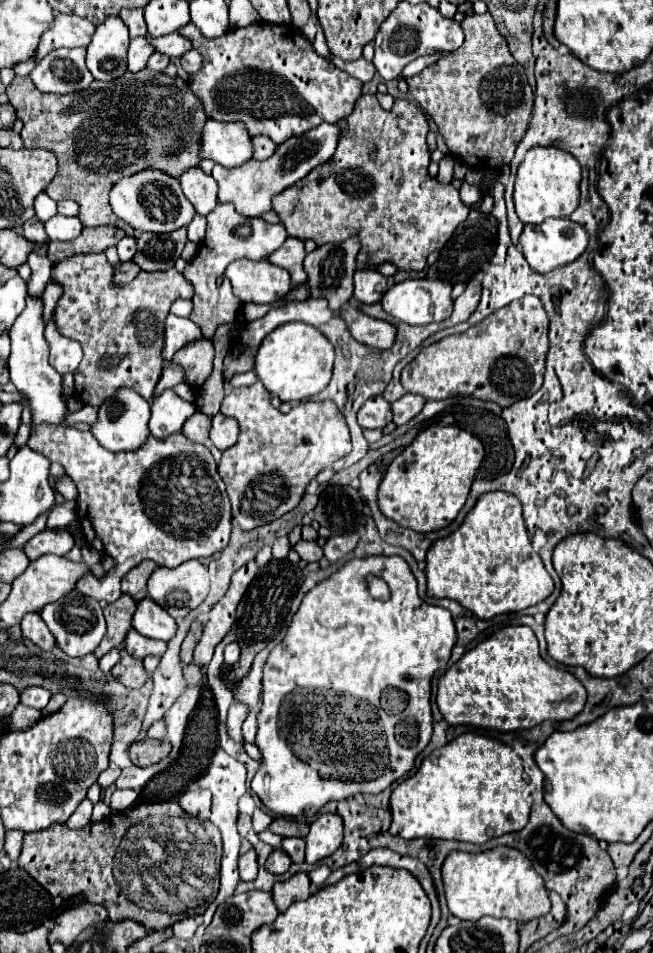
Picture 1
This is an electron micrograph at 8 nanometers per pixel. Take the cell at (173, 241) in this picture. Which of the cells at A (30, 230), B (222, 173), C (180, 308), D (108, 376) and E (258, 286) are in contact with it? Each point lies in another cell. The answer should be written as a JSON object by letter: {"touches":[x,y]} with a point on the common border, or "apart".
{"A":"apart","B":"apart","C":"apart","D":{"touches":[157,270]},"E":"apart"}

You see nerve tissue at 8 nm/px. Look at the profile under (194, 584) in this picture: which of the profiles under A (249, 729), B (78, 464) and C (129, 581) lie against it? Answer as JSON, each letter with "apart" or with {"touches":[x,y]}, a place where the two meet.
{"A":"apart","B":{"touches":[178,565]},"C":{"touches":[148,579]}}

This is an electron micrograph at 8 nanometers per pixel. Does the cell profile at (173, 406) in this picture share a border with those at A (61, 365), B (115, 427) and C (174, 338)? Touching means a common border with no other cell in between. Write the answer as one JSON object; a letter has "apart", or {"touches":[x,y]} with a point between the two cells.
{"A":"apart","B":{"touches":[149,416]},"C":"apart"}

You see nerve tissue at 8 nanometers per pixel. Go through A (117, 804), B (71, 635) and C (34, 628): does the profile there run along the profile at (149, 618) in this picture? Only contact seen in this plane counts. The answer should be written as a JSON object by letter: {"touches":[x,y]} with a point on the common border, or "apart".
{"A":"apart","B":"apart","C":"apart"}

